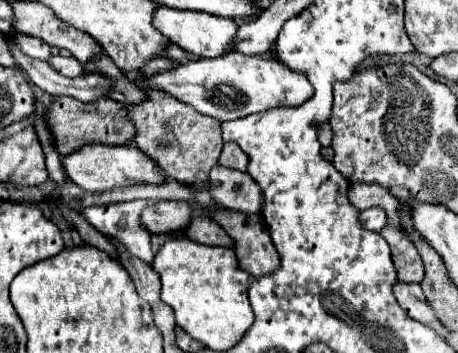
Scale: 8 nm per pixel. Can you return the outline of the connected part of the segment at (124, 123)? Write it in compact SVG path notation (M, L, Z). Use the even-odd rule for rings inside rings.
M55 98L47 114L49 130L55 136L55 146L61 156L73 154L87 144L113 144L121 146L135 138L135 126L127 114L127 108L111 98L101 98L97 102L85 104L75 98Z

